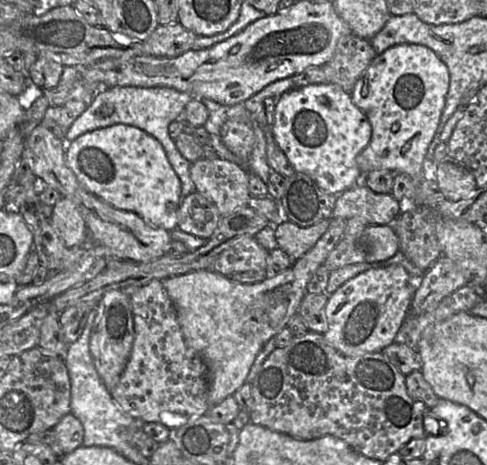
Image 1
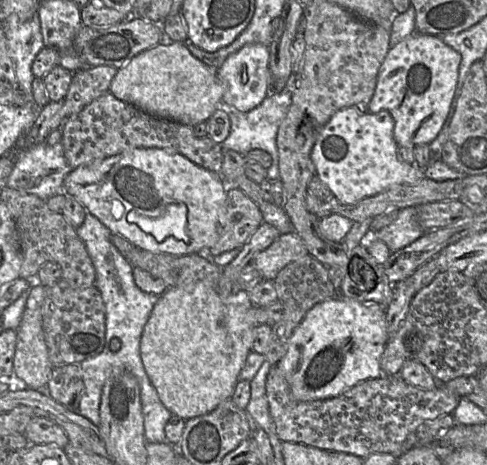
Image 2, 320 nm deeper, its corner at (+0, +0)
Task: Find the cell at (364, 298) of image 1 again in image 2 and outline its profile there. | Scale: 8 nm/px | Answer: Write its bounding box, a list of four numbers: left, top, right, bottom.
[276,294,388,401]

